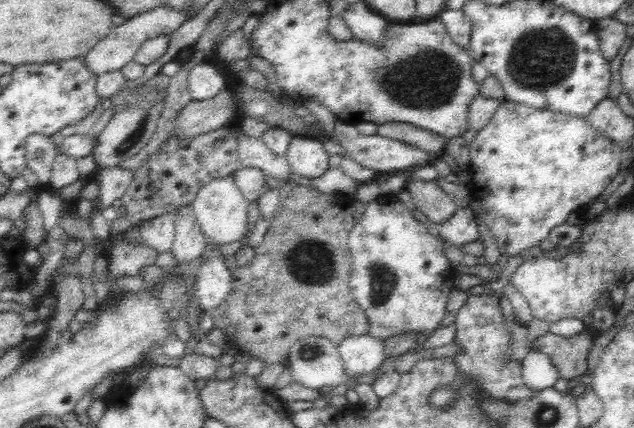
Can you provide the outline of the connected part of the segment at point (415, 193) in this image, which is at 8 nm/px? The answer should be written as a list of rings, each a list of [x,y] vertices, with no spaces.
[[[413,180],[406,183],[404,189],[411,193],[417,209],[435,223],[441,223],[457,213],[453,197],[441,190],[435,180]]]

